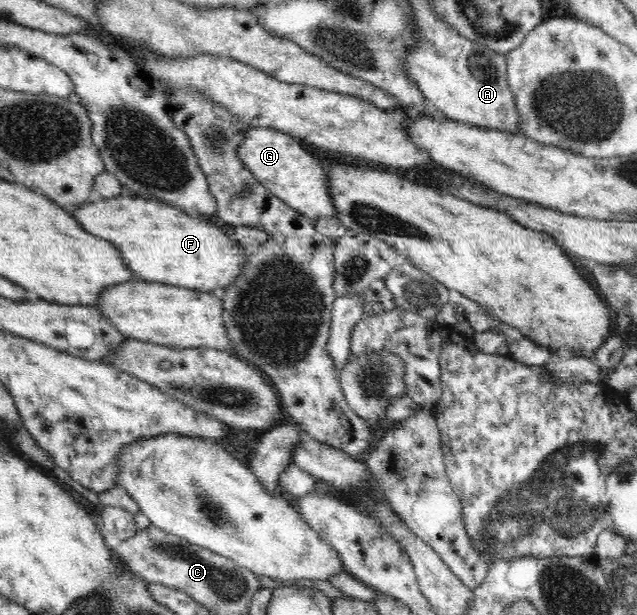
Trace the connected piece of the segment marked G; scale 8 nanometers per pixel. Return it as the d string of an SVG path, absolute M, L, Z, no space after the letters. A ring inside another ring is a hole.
M249 127L244 132L236 153L261 185L305 218L316 222L319 218L336 216L327 181L327 170L321 167L321 160L297 139L273 128Z

